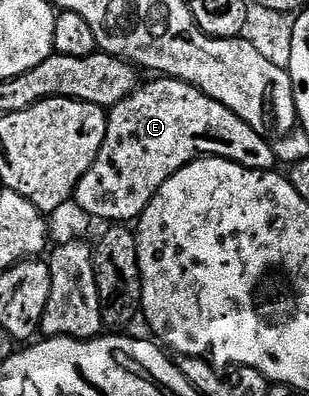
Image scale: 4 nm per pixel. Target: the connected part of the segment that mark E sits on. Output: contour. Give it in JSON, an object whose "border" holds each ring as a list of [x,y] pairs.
{"border":[[[166,76],[152,80],[156,81],[141,84],[126,99],[111,106],[102,151],[98,151],[98,159],[76,188],[76,205],[97,222],[135,222],[162,183],[199,157],[221,157],[247,169],[277,168],[273,142],[258,135],[234,111],[185,81]]]}

